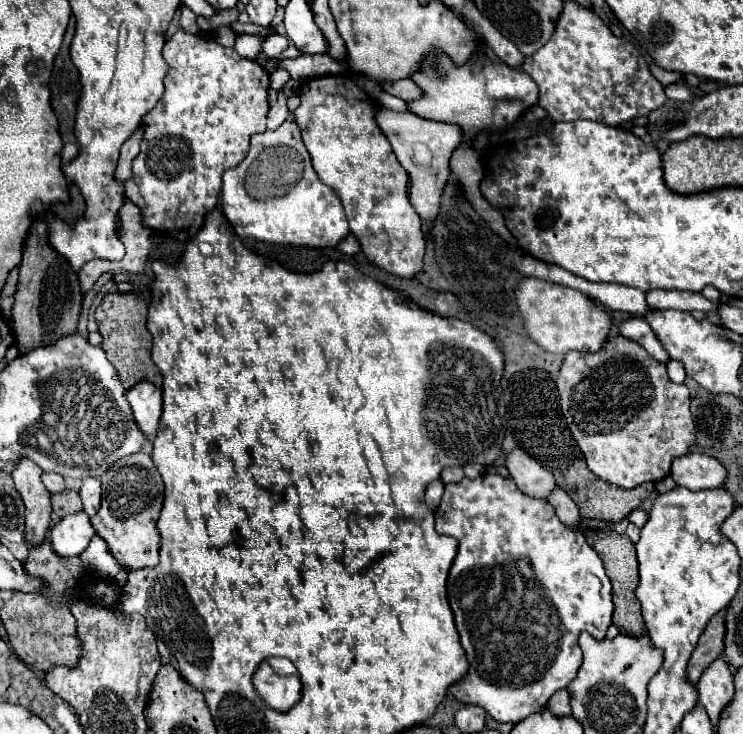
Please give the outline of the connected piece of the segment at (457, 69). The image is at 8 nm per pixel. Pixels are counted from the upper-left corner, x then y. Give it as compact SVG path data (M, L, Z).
M485 45L463 66L457 66L449 56L431 58L421 64L421 70L411 74L411 80L423 90L419 100L409 100L407 110L423 120L457 124L463 130L465 142L475 140L481 130L501 130L515 124L533 104L537 104L537 84L521 68L509 68L493 50Z

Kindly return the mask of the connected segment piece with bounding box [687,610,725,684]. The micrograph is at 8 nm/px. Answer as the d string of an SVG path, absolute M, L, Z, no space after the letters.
M721 610L721 614L715 614L707 628L703 630L703 634L699 636L697 648L691 654L691 660L687 664L687 680L691 684L697 682L697 678L703 674L705 666L709 666L709 662L713 662L713 658L717 658L717 654L723 652L723 640L725 640L725 610Z

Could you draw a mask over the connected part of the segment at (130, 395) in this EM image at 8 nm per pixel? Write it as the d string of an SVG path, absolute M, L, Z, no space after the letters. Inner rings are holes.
M141 382L127 392L127 402L133 410L133 418L137 428L147 436L155 438L159 418L163 412L163 392L151 382Z

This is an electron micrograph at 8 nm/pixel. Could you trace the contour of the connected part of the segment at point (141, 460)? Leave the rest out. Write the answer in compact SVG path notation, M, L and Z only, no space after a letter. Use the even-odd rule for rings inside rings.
M137 452L137 454L129 454L117 460L109 470L105 470L105 474L101 474L101 484L103 484L103 502L101 502L99 512L91 518L95 532L107 542L109 552L123 568L139 570L145 566L155 566L159 562L159 548L161 548L161 534L157 530L157 518L163 506L163 480L159 472L155 470L155 464L151 462L151 456Z

